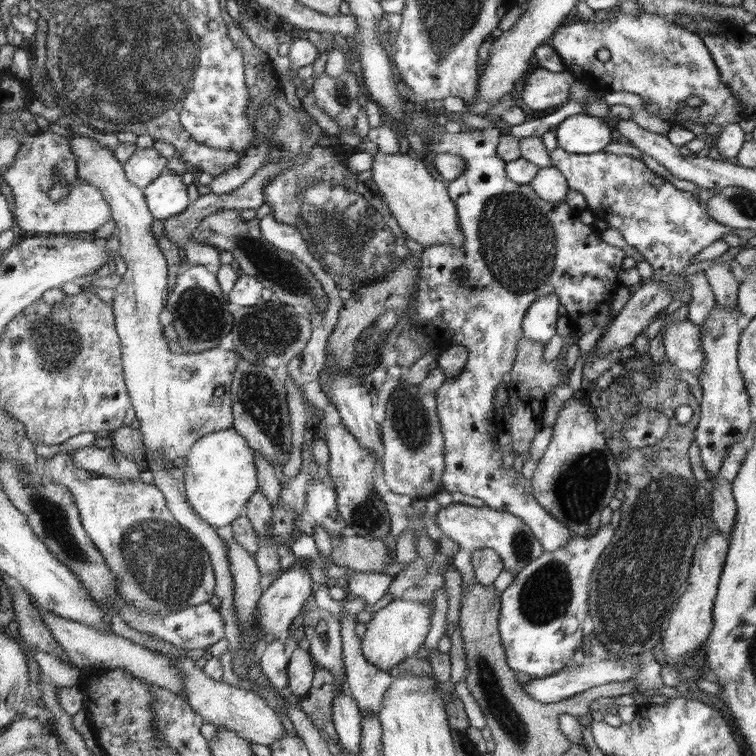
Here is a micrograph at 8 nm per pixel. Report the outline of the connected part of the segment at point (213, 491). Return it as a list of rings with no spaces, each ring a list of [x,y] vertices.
[[[229,428],[205,434],[184,457],[187,469],[183,481],[190,506],[210,526],[221,531],[229,530],[260,487],[255,449],[236,428]]]

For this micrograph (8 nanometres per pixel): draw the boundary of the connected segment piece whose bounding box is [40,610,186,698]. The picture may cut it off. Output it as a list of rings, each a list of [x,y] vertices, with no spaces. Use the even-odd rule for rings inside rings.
[[[40,610],[42,623],[52,633],[53,639],[66,651],[69,660],[78,668],[99,666],[101,670],[123,669],[148,685],[167,688],[170,692],[185,698],[184,675],[176,668],[168,655],[138,645],[113,632],[98,631],[50,612]]]

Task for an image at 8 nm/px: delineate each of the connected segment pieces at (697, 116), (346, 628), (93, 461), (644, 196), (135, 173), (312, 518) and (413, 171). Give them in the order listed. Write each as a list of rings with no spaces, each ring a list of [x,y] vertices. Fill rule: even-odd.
[[[618,11],[609,19],[602,22],[576,20],[574,23],[564,23],[558,28],[550,45],[556,51],[565,71],[570,72],[579,82],[589,87],[592,92],[632,92],[642,98],[642,106],[646,109],[649,104],[660,107],[655,115],[664,120],[671,128],[674,120],[694,122],[694,124],[716,124],[720,128],[728,124],[738,124],[742,121],[740,101],[732,95],[727,84],[720,81],[720,70],[716,67],[710,49],[704,44],[702,36],[697,35],[691,28],[673,23],[670,18],[656,13],[644,12],[630,15]],[[690,96],[698,96],[704,100],[702,107],[688,107],[686,100]]]
[[[352,612],[346,614],[342,621],[343,661],[350,694],[361,712],[378,715],[384,693],[392,684],[393,677],[388,671],[376,668],[365,659],[361,641],[354,631],[358,622],[354,620]]]
[[[84,447],[69,452],[76,468],[83,468],[108,478],[131,478],[138,480],[141,470],[135,462],[113,447]]]
[[[562,147],[549,152],[551,165],[566,177],[567,186],[582,194],[586,199],[587,210],[590,210],[598,224],[616,228],[624,236],[626,244],[636,248],[646,262],[653,268],[653,276],[649,280],[665,282],[671,290],[675,290],[673,300],[675,305],[688,304],[691,301],[691,286],[684,275],[685,268],[691,264],[690,260],[715,240],[722,240],[723,234],[732,233],[733,229],[714,220],[700,206],[700,201],[690,192],[675,188],[662,176],[646,167],[642,159],[624,154],[613,154],[605,151],[594,154],[574,154]]]
[[[154,147],[143,148],[134,152],[124,165],[127,179],[144,189],[163,174],[167,168],[167,158],[160,156]]]
[[[312,479],[301,519],[310,524],[321,524],[328,536],[337,541],[342,536],[342,529],[346,527],[343,519],[340,522],[335,521],[338,514],[335,490],[322,483],[322,479]]]
[[[379,149],[372,151],[373,161],[369,170],[377,191],[388,203],[392,216],[399,220],[404,232],[424,248],[448,243],[455,247],[463,245],[463,234],[459,225],[459,210],[452,201],[447,183],[434,179],[428,172],[423,157],[411,157],[402,153],[386,153]]]

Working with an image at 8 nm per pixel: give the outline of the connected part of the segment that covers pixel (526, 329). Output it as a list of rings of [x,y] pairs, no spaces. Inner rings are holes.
[[[545,294],[527,311],[523,319],[523,338],[538,343],[548,343],[556,333],[556,322],[560,308],[559,298],[555,294]]]

